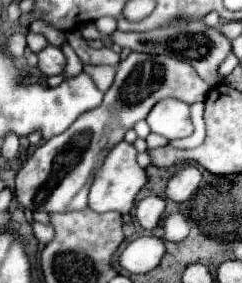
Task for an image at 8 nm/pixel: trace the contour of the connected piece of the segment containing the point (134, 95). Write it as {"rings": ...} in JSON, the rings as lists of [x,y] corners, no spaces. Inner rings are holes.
{"rings":[[[130,52],[118,64],[114,84],[104,94],[98,108],[82,114],[66,132],[50,138],[34,150],[16,176],[16,198],[24,208],[40,208],[44,212],[82,210],[88,204],[88,186],[94,172],[102,166],[108,150],[124,138],[124,132],[138,120],[146,118],[156,102],[162,98],[178,98],[186,104],[204,102],[210,86],[194,72],[194,68],[174,56]]]}

